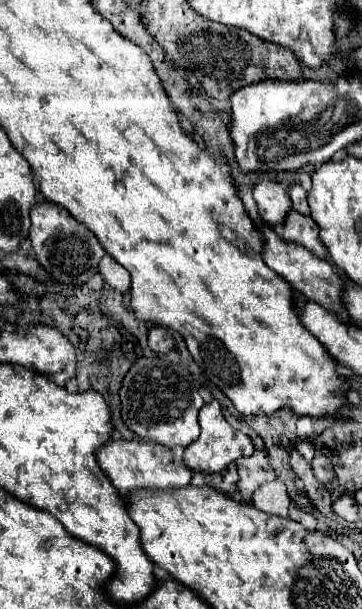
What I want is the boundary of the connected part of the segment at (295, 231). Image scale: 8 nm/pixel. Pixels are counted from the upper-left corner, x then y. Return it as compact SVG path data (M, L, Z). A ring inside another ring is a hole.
M290 210L286 214L284 226L282 226L282 238L294 244L304 246L306 250L310 250L312 254L320 256L320 258L328 258L328 254L324 252L324 244L320 244L320 236L318 236L318 224L310 218L300 214L298 210Z

